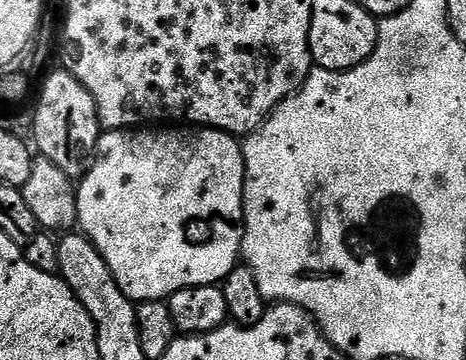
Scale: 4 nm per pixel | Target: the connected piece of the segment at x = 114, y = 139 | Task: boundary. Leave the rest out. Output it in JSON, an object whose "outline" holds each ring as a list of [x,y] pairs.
{"outline":[[[210,126],[197,128],[131,128],[128,130],[108,130],[98,139],[98,147],[88,169],[77,183],[78,226],[81,233],[104,256],[116,284],[133,299],[135,303],[157,302],[169,299],[171,294],[193,286],[217,286],[225,282],[234,267],[239,265],[242,253],[242,228],[244,216],[244,184],[246,169],[242,155],[242,142],[235,135],[225,134],[223,130],[214,130]]]}

